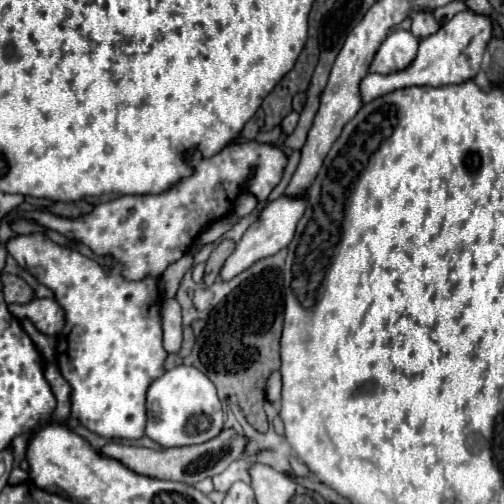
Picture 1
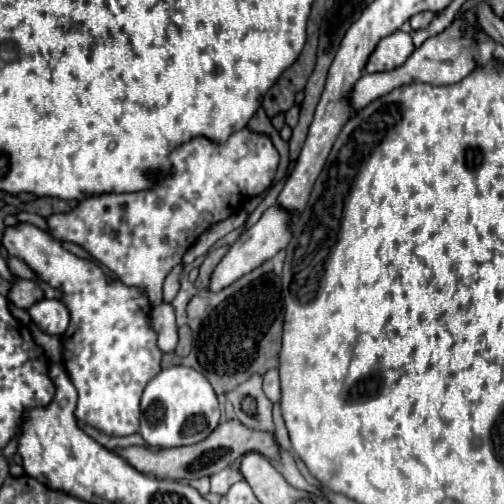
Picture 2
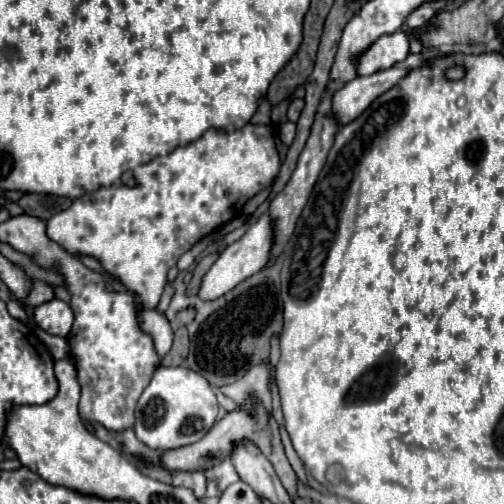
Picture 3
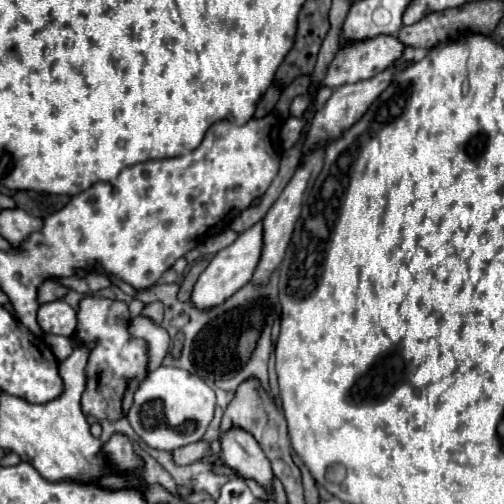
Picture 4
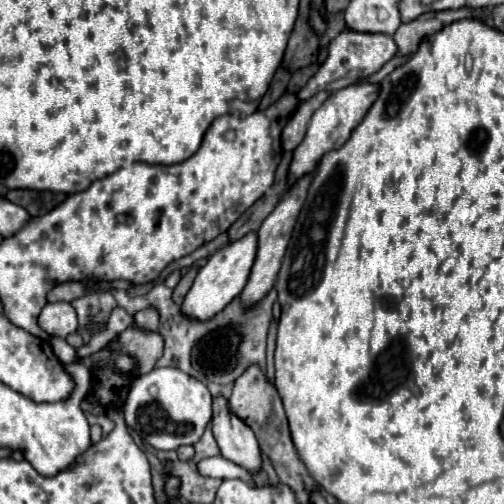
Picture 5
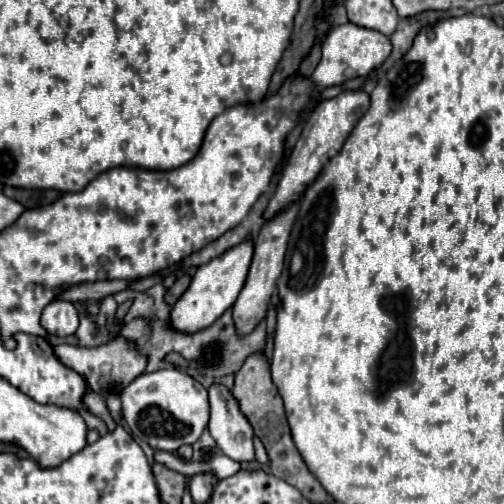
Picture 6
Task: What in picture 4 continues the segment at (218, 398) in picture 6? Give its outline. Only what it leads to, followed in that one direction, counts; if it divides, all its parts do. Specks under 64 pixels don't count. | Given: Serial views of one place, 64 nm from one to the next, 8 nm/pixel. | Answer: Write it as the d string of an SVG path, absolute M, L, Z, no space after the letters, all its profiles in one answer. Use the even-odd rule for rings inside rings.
M228 430L222 440L222 458L244 480L256 480L264 490L274 490L270 462L258 442L244 430Z

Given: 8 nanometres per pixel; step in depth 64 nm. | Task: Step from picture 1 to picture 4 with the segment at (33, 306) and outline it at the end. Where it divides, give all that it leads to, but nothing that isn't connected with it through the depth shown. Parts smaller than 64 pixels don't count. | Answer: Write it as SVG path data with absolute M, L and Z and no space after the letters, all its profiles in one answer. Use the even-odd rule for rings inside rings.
M54 300L38 308L38 324L48 334L70 336L76 330L76 312L64 300Z

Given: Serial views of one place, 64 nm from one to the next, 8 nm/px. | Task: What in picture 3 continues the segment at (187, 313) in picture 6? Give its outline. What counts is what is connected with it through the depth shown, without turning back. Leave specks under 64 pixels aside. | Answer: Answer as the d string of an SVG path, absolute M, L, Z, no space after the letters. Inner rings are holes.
M264 212L264 214L258 218L258 222L252 224L250 230L248 230L240 240L236 240L234 244L230 244L230 246L220 254L220 258L214 262L214 266L212 266L212 268L208 270L208 274L204 276L198 296L204 298L204 300L220 298L222 294L226 294L226 292L230 292L232 288L236 288L242 280L246 280L248 276L256 274L258 270L262 270L262 268L268 264L268 260L270 260L272 238L274 238L274 224L272 224L270 214Z

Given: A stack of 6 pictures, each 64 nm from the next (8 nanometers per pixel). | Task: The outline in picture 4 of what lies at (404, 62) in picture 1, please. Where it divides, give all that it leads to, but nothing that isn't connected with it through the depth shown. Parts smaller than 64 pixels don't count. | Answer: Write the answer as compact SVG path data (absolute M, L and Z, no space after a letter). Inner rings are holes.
M376 36L364 42L342 44L328 68L324 86L338 88L348 82L372 78L374 74L392 66L402 56L404 48L406 46L394 36Z

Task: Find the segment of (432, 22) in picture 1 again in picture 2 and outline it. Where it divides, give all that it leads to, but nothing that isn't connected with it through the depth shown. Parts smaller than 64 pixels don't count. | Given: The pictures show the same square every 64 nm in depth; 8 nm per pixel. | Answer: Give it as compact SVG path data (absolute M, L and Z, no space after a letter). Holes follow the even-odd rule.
M420 12L420 14L412 16L412 18L410 18L412 30L416 32L416 30L422 30L422 28L428 28L430 22L432 22L432 18L434 18L434 12Z

